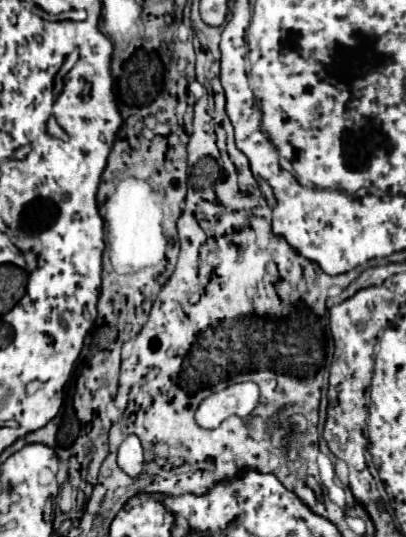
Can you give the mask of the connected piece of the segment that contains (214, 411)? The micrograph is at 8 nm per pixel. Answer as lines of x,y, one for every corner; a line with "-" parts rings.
253,382
233,384
207,400
203,400
195,412
195,420
205,429
217,428
224,419
232,415
249,420
259,404
259,388

